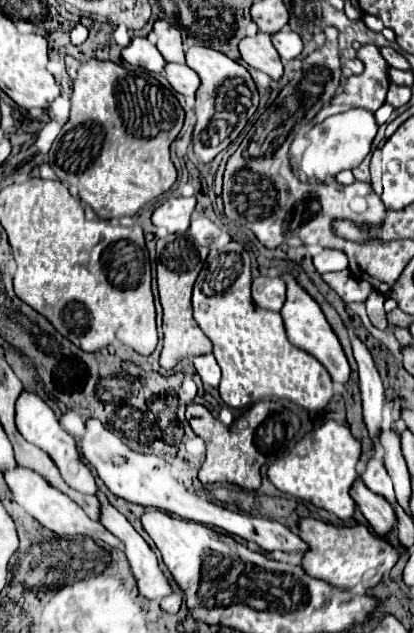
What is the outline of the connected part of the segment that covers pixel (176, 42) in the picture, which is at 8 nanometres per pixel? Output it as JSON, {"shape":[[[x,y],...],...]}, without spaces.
{"shape":[[[161,18],[155,22],[153,32],[157,34],[157,48],[163,54],[163,58],[167,62],[177,62],[183,64],[185,62],[185,52],[183,52],[183,38],[181,32],[175,24],[171,24],[167,18]]]}

